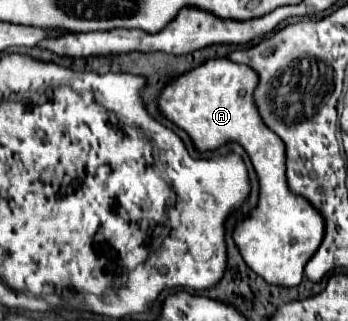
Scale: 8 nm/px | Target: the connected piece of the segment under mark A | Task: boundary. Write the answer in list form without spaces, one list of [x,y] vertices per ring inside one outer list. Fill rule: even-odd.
[[[227,57],[211,59],[171,81],[159,95],[159,109],[167,119],[189,133],[199,151],[217,149],[227,141],[243,145],[259,175],[261,197],[251,217],[237,225],[233,239],[245,263],[267,283],[295,287],[303,279],[307,261],[323,241],[325,221],[305,197],[289,191],[285,177],[285,143],[263,123],[259,109],[255,107],[253,91],[257,83],[259,75],[251,67]]]

